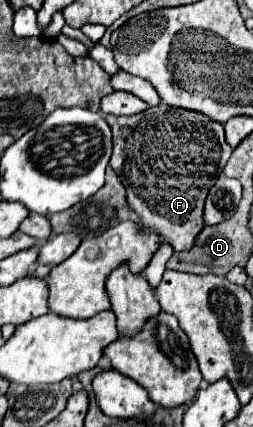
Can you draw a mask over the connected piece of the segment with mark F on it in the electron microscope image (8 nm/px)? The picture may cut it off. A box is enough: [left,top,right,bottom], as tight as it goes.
[105,105,233,251]

